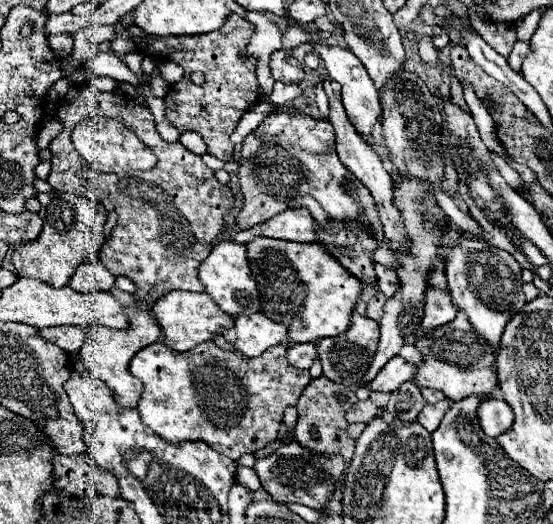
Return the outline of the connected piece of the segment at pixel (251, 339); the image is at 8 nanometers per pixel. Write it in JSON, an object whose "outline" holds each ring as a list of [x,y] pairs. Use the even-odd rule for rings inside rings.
{"outline":[[[265,314],[237,316],[235,326],[221,332],[227,342],[237,346],[237,350],[245,356],[261,356],[271,346],[291,348],[287,328],[281,322],[269,320]]]}

